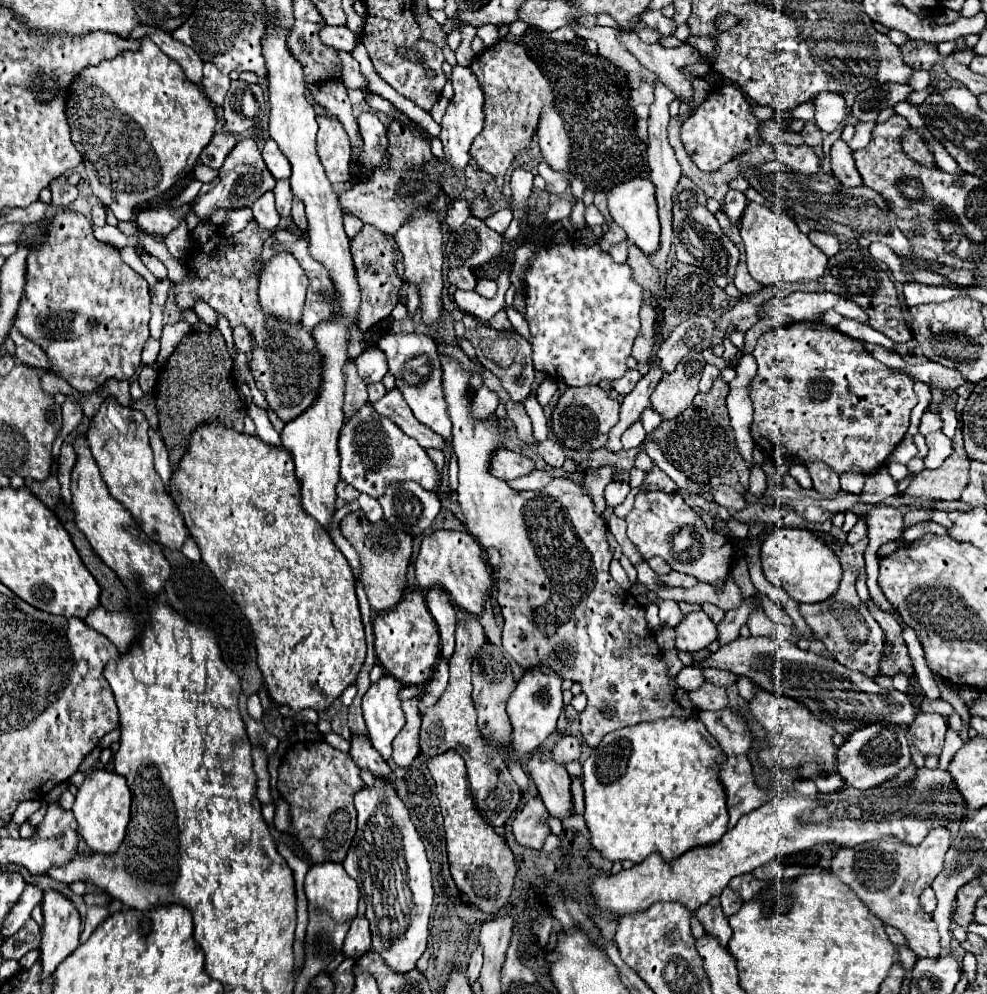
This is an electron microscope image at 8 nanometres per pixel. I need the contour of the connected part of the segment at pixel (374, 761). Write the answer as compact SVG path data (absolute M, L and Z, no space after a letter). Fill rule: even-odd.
M353 736L349 754L351 754L351 758L355 760L355 764L357 764L359 768L365 768L365 770L369 770L373 776L383 778L383 780L389 782L391 768L389 768L389 764L381 758L381 754L371 746L371 742L369 742L367 738Z

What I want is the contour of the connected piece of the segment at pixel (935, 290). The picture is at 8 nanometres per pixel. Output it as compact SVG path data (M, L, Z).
M909 282L905 284L905 302L907 306L917 306L921 302L941 302L941 300L951 300L955 296L965 296L957 288L947 288L947 286L927 286L919 282Z

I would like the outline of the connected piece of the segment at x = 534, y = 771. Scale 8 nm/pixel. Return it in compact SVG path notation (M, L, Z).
M535 750L527 766L549 814L561 822L565 818L571 818L573 796L571 796L571 776L567 774L567 770L553 762L549 750Z

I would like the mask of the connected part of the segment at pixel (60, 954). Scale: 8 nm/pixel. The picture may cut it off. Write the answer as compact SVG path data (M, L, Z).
M49 888L43 896L43 918L45 926L41 930L41 964L43 964L43 978L59 966L77 946L81 934L81 916L67 896L59 890Z

